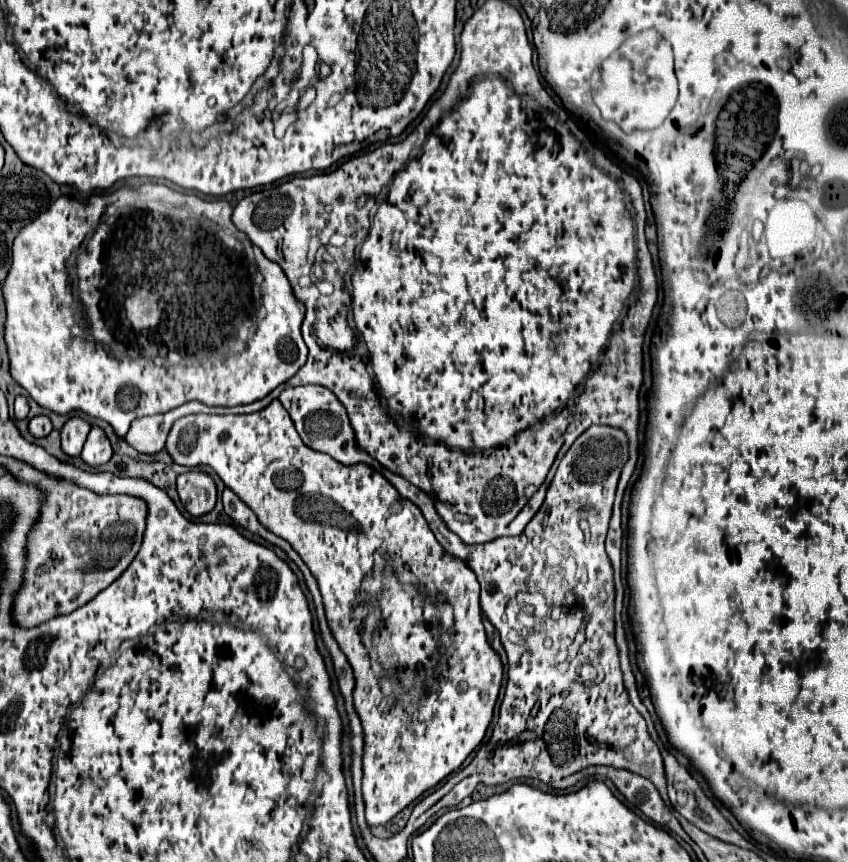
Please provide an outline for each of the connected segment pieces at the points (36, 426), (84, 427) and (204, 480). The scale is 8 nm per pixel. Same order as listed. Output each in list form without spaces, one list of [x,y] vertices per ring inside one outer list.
[[[45,415],[33,417],[33,419],[29,421],[29,433],[31,433],[33,437],[47,437],[47,435],[51,433],[51,429],[53,429],[53,425],[51,425],[49,417],[45,417]]]
[[[71,417],[61,429],[61,449],[69,457],[79,457],[89,429],[91,425],[87,421],[83,421],[81,417]]]
[[[189,471],[177,477],[177,491],[183,507],[189,515],[201,517],[215,507],[217,489],[209,475],[199,471]]]

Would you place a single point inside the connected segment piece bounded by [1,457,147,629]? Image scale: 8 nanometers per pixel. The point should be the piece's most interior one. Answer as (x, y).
(81, 542)

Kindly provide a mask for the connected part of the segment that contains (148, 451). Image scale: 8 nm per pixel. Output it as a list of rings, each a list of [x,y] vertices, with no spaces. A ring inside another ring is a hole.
[[[275,389],[271,391],[267,397],[249,403],[249,405],[239,405],[239,407],[207,407],[203,403],[185,403],[181,407],[177,407],[175,411],[169,411],[167,415],[153,415],[147,419],[135,419],[135,423],[131,423],[129,433],[125,435],[125,441],[139,453],[145,455],[155,455],[165,447],[165,439],[169,429],[173,427],[173,423],[185,415],[193,415],[193,413],[217,413],[217,415],[227,415],[227,413],[255,413],[263,407],[267,407],[271,403],[271,399],[277,399],[279,393],[283,389]]]

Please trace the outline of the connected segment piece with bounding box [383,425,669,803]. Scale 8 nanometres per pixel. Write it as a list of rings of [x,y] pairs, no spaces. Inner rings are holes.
[[[607,425],[589,427],[575,439],[575,443],[561,459],[559,469],[547,489],[545,501],[541,509],[535,513],[535,517],[527,523],[525,531],[515,537],[497,537],[489,543],[477,545],[463,543],[453,531],[445,527],[443,519],[435,511],[433,499],[427,499],[425,491],[421,491],[419,487],[415,487],[413,483],[409,483],[407,479],[389,469],[383,471],[383,475],[395,485],[395,489],[403,497],[419,505],[429,523],[437,525],[437,529],[443,535],[441,539],[443,549],[449,555],[455,555],[463,559],[469,567],[473,567],[481,583],[483,613],[499,631],[501,643],[509,659],[509,681],[493,735],[483,745],[481,753],[477,753],[473,763],[467,769],[456,772],[447,783],[459,783],[469,775],[479,775],[479,781],[483,781],[485,785],[499,785],[513,779],[539,779],[543,783],[552,781],[551,786],[554,789],[565,790],[569,788],[567,775],[577,773],[589,765],[611,765],[647,777],[659,789],[663,801],[669,803],[661,753],[647,733],[645,719],[639,715],[639,711],[635,711],[635,707],[627,699],[627,689],[623,687],[623,677],[617,659],[617,645],[613,639],[615,591],[613,591],[613,569],[605,553],[605,535],[611,519],[615,487],[625,461],[627,461],[627,437],[623,435],[623,431]],[[521,591],[529,593],[541,591],[545,595],[547,603],[545,621],[537,619],[535,615],[531,615],[531,619],[521,615],[521,601],[517,601],[517,593]],[[551,715],[553,725],[549,727],[547,733],[547,723]]]

